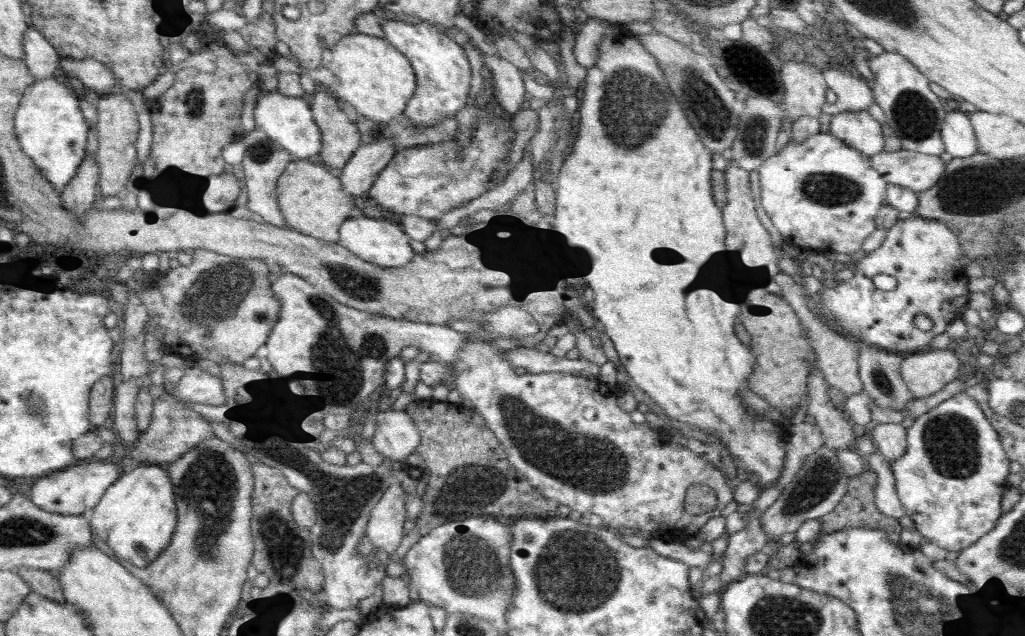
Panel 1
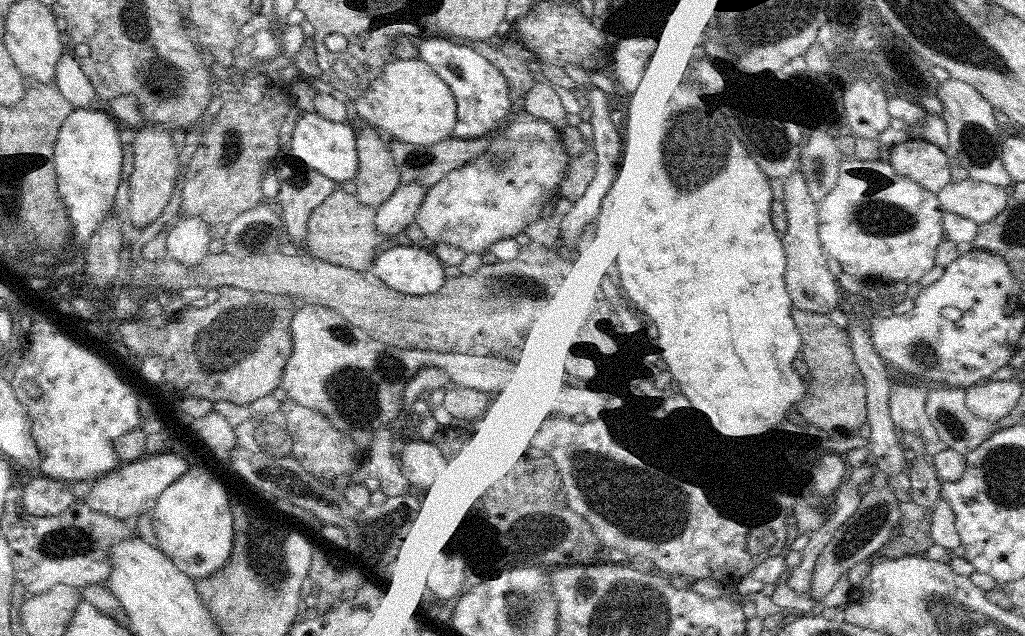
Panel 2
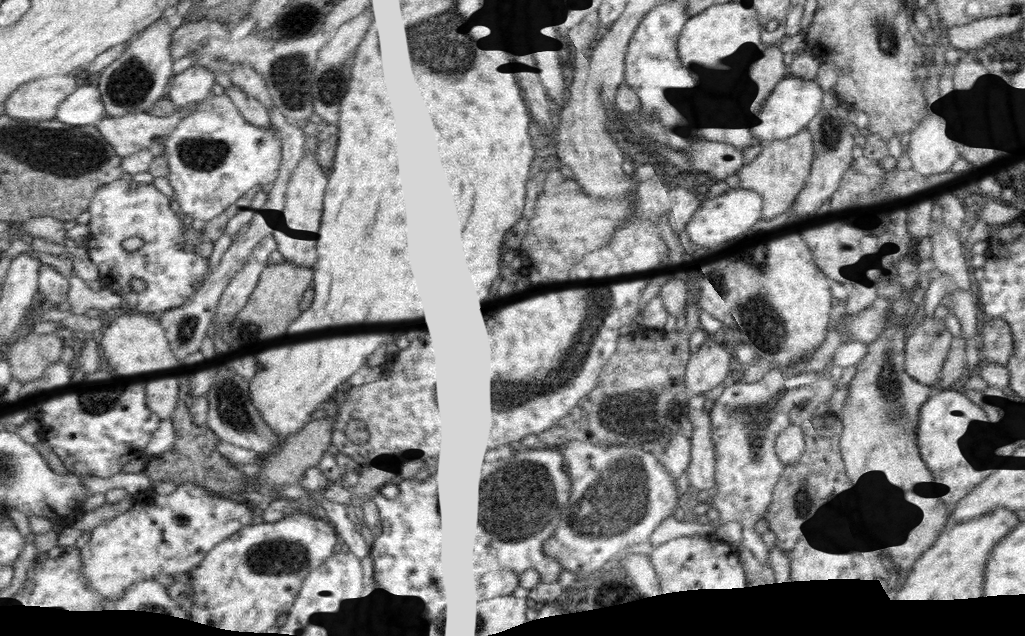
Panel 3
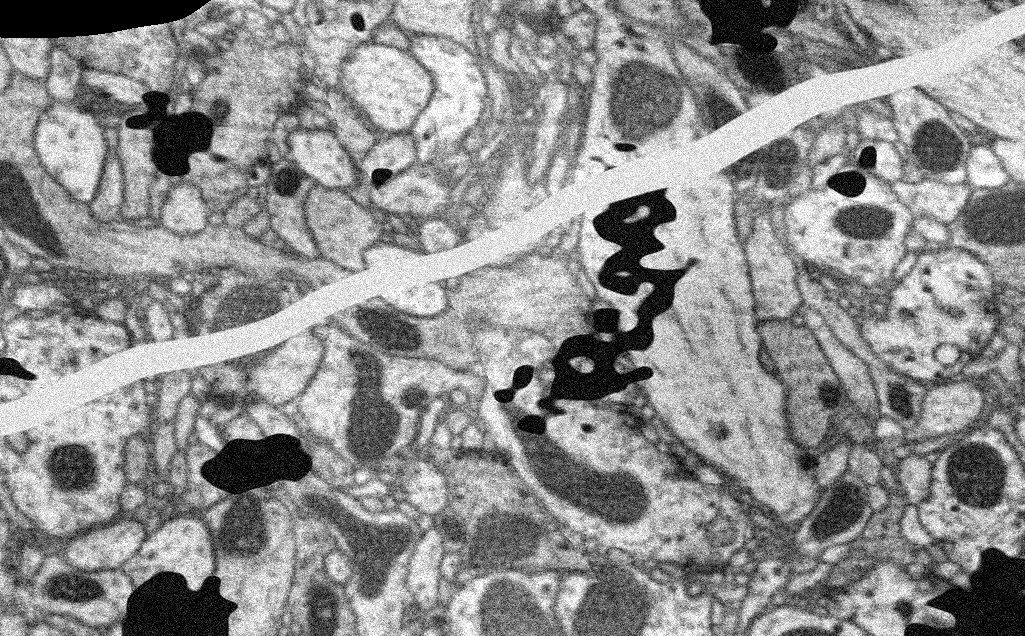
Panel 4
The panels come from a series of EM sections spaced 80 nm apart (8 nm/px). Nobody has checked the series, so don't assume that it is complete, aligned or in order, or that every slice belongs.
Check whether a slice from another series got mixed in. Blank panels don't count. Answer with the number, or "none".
none

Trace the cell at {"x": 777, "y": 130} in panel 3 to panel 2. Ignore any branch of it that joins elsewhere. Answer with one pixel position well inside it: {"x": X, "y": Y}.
{"x": 326, "y": 147}

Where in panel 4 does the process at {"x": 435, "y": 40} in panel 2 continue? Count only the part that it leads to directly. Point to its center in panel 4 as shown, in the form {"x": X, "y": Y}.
{"x": 456, "y": 109}

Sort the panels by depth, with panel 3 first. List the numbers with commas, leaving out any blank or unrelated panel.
3, 4, 1, 2

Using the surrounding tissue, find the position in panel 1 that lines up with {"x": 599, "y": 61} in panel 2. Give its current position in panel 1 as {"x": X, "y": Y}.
{"x": 561, "y": 41}

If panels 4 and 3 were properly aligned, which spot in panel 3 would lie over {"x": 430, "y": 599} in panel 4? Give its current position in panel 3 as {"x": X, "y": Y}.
{"x": 698, "y": 474}

